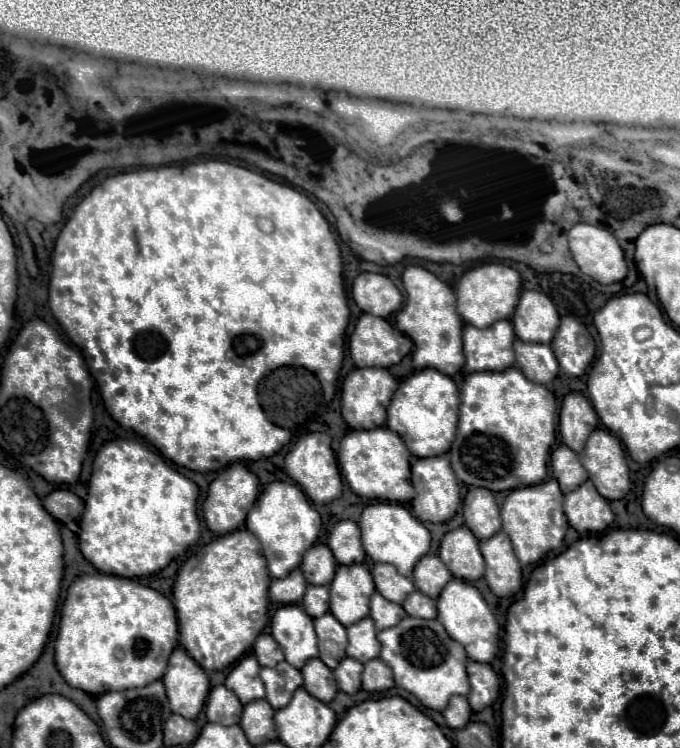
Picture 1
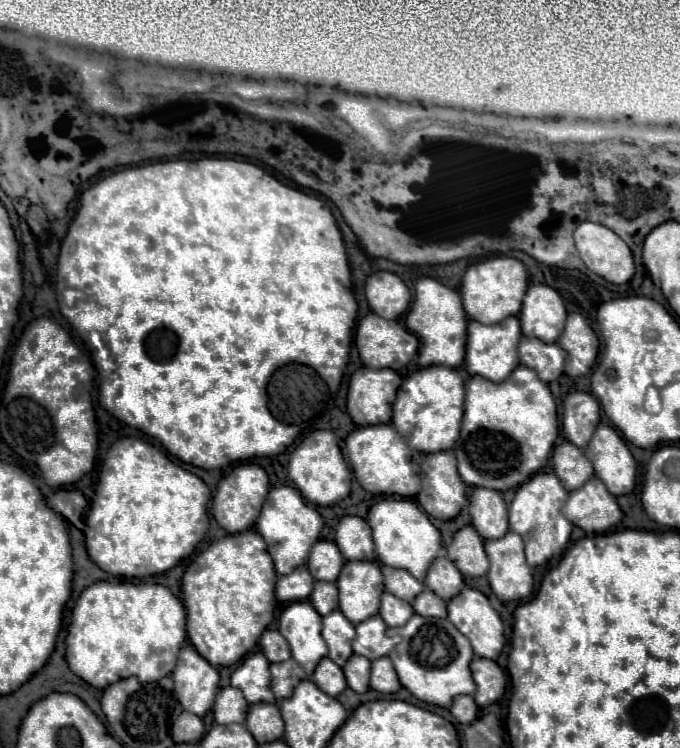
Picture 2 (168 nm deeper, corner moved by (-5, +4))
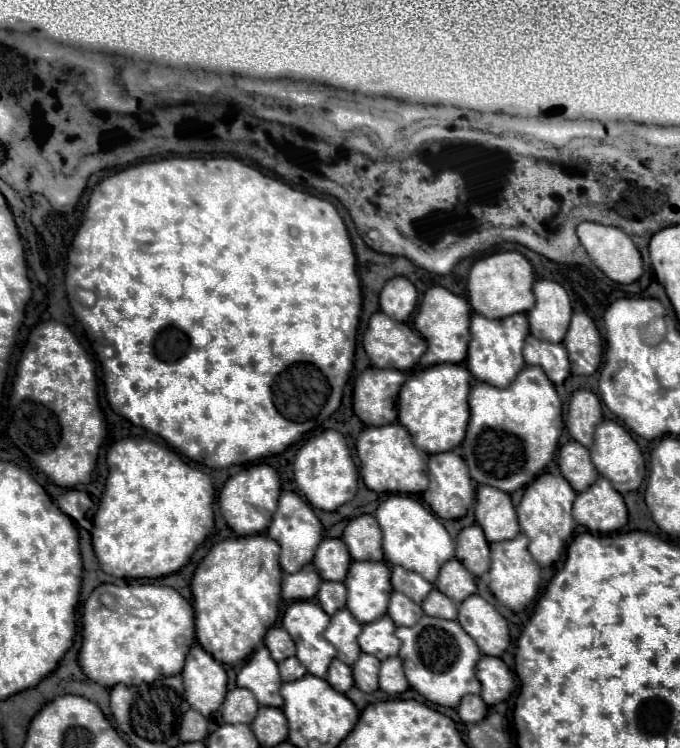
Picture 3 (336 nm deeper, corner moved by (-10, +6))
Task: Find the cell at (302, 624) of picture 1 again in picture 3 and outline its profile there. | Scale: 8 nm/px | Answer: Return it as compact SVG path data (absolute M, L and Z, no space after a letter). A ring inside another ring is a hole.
M293 602L283 614L283 628L295 642L299 662L319 678L327 674L331 660L337 656L335 646L321 636L329 620L317 602Z

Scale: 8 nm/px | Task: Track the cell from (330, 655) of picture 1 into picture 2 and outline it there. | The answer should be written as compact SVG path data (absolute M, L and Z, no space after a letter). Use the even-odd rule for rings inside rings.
M334 610L326 618L322 618L322 636L328 644L328 656L338 664L344 666L346 660L352 656L352 638L354 638L352 622L340 612Z

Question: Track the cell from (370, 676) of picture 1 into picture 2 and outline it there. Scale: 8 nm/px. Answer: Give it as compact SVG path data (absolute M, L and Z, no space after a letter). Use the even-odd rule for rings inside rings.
M388 656L376 658L372 662L370 688L374 688L376 692L382 692L382 694L394 694L396 690L400 690L398 674L396 674L396 670L394 670L394 666L392 666Z

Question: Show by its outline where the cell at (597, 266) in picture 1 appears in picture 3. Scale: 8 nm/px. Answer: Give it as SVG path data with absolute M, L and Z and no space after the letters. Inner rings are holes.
M581 222L577 226L577 236L579 236L581 244L585 246L593 264L611 280L615 280L619 284L631 284L631 282L637 282L639 276L643 274L641 254L635 248L635 244L631 242L631 238L621 228L603 226L603 224L597 224L597 222Z

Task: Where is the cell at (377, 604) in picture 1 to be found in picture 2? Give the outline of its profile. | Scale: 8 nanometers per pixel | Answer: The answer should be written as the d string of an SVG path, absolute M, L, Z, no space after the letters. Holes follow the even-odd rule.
M384 592L380 598L380 612L378 612L388 626L404 626L408 618L414 614L412 606L394 594Z

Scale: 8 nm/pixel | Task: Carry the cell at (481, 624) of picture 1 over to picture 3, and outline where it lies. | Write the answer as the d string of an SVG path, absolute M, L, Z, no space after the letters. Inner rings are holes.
M473 594L459 604L459 624L487 656L501 656L509 646L507 620L481 596Z

